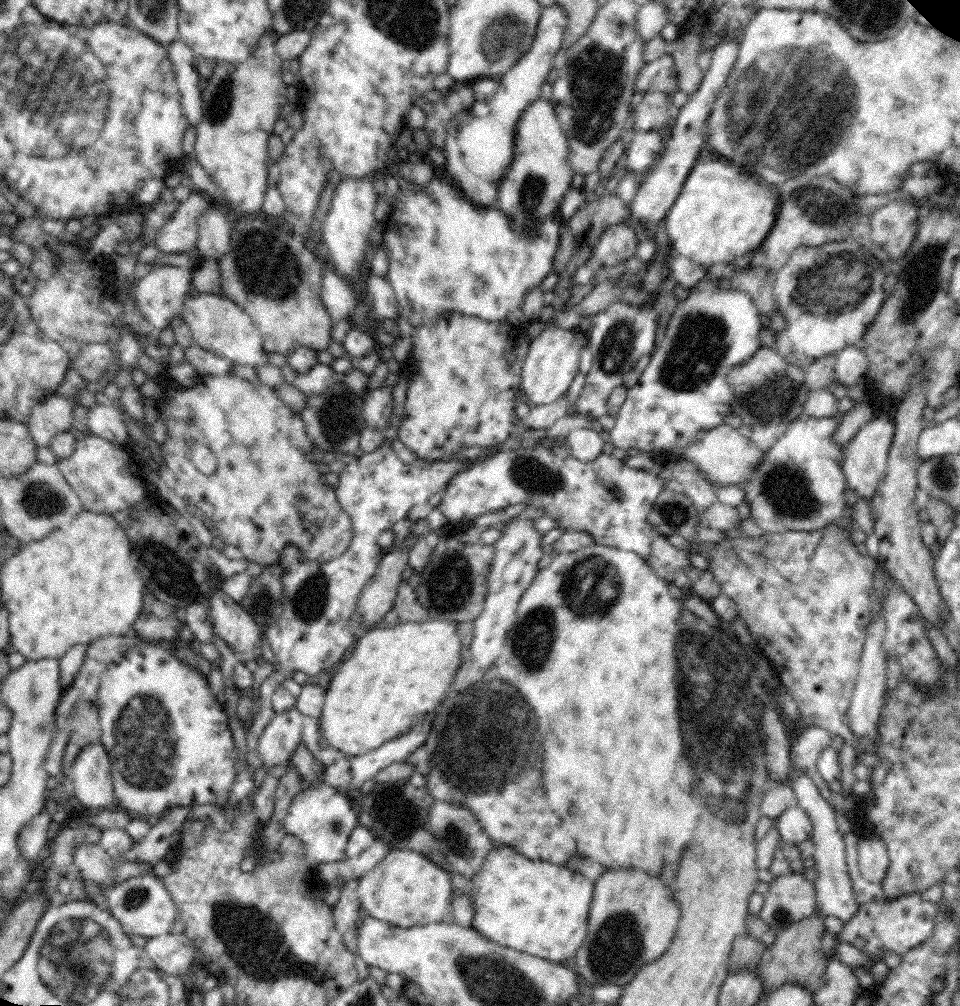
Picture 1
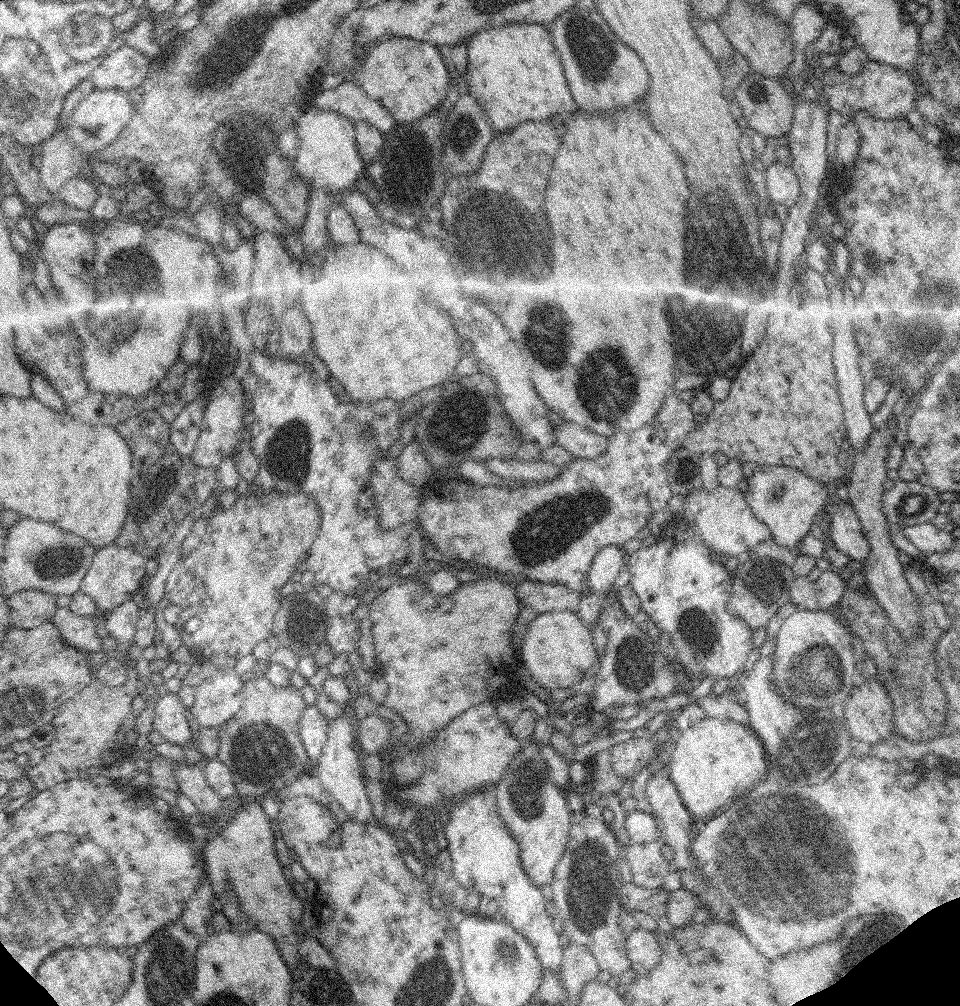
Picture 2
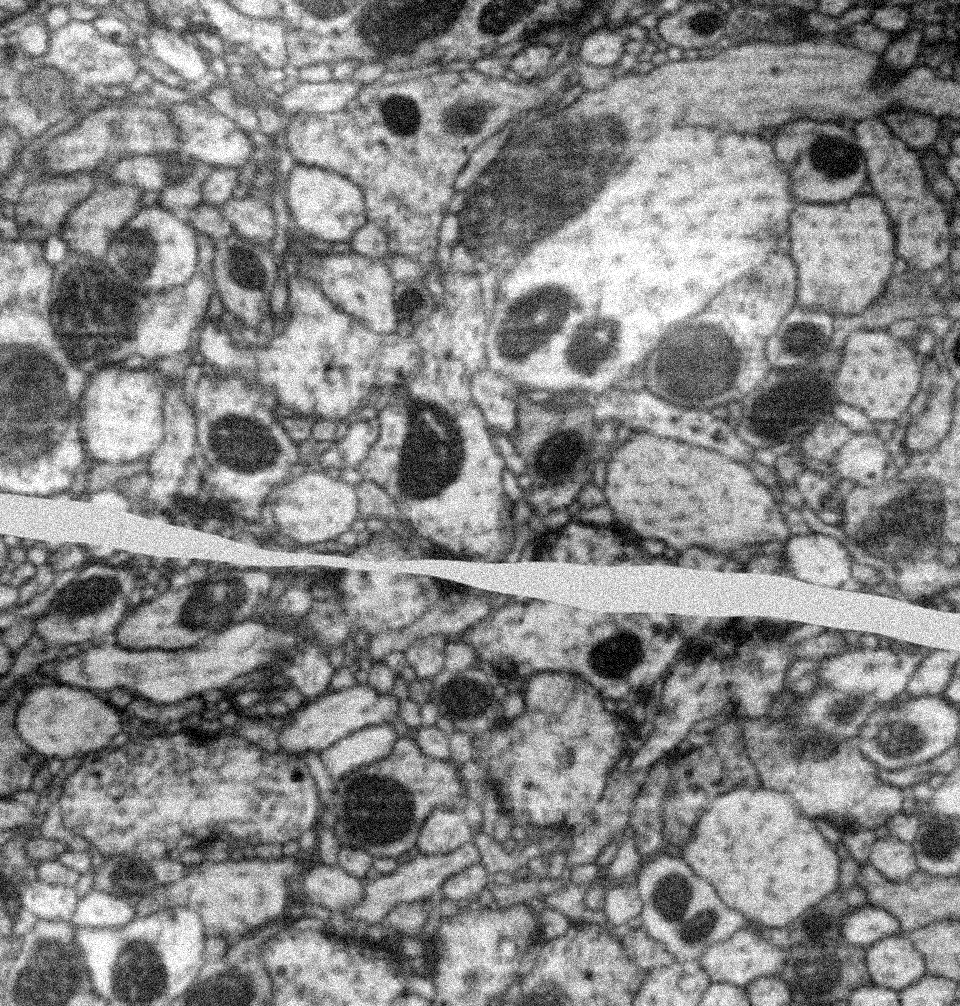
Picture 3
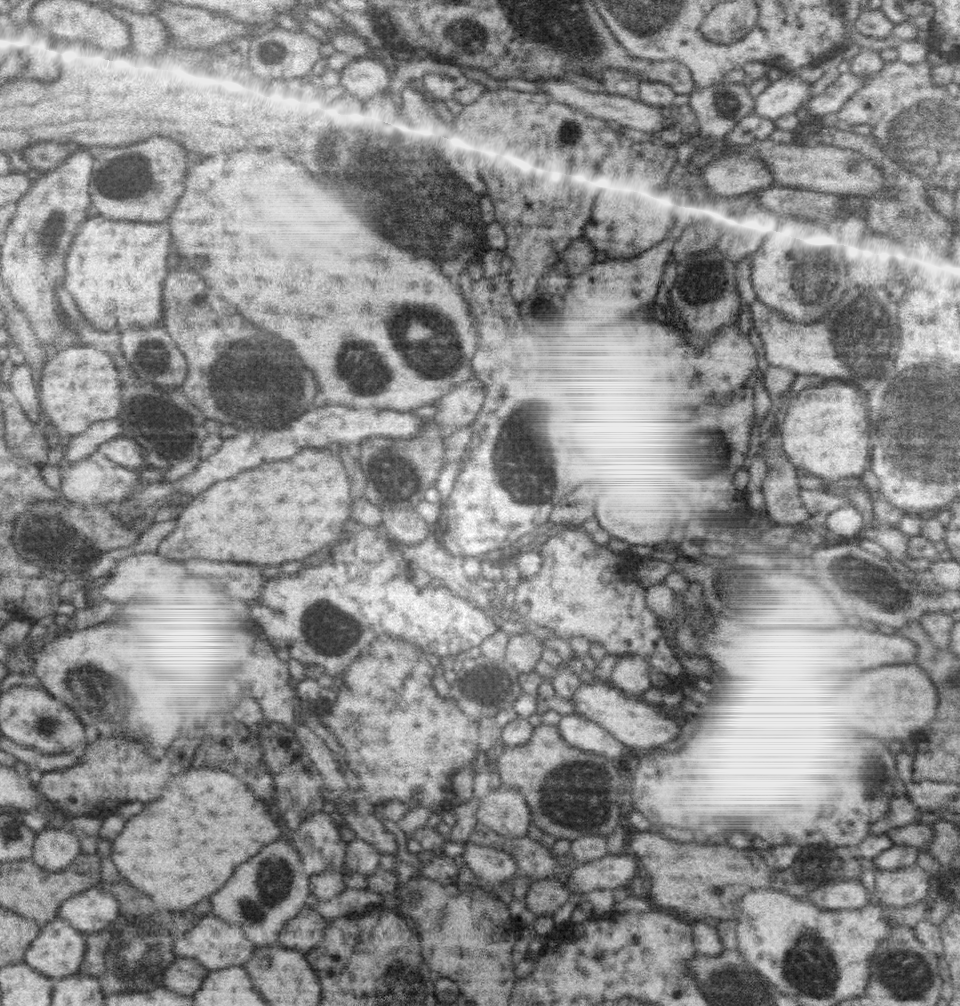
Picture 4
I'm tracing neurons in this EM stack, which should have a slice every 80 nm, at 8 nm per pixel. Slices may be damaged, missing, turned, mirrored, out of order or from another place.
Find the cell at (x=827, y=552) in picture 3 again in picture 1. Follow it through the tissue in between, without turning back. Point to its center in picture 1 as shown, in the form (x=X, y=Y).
(x=281, y=737)

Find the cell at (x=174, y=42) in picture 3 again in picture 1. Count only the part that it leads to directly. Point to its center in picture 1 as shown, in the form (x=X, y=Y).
(x=942, y=439)

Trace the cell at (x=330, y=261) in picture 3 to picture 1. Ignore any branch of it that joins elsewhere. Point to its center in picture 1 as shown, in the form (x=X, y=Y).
(x=726, y=457)

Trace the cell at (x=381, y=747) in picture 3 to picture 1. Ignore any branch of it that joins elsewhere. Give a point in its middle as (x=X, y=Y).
(x=337, y=297)

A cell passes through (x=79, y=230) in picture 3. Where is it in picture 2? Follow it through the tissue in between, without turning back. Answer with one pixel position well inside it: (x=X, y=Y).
(x=868, y=714)

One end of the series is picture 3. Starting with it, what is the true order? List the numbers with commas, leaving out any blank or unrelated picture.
3, 4, 2, 1

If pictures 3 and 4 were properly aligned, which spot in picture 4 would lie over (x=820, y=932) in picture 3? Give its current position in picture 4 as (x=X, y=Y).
(x=128, y=917)

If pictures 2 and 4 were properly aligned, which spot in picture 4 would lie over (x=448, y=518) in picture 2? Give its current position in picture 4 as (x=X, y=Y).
(x=475, y=533)

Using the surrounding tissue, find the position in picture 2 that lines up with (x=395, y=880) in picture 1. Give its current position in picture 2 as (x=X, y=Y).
(x=400, y=92)

